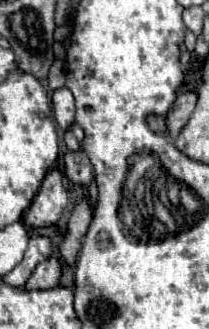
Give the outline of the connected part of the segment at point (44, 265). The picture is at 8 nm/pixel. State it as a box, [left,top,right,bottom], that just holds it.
[26,257,62,289]

